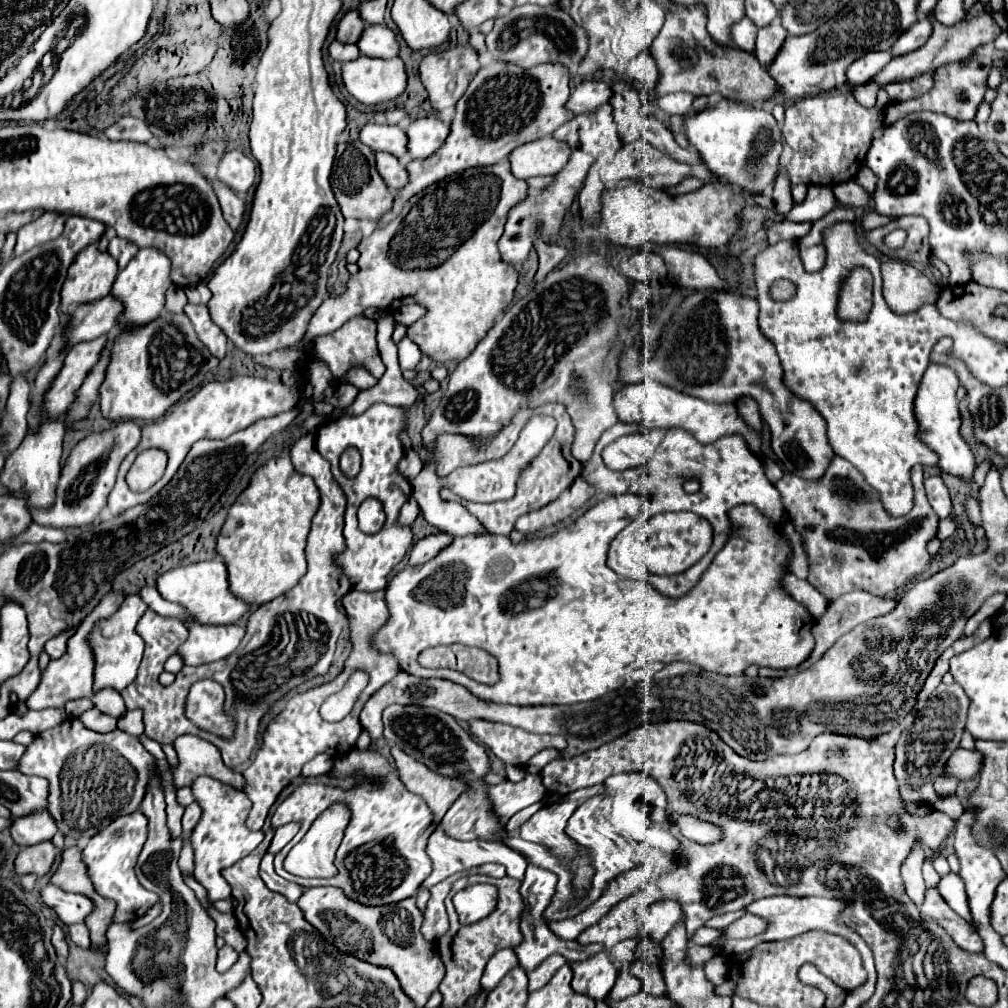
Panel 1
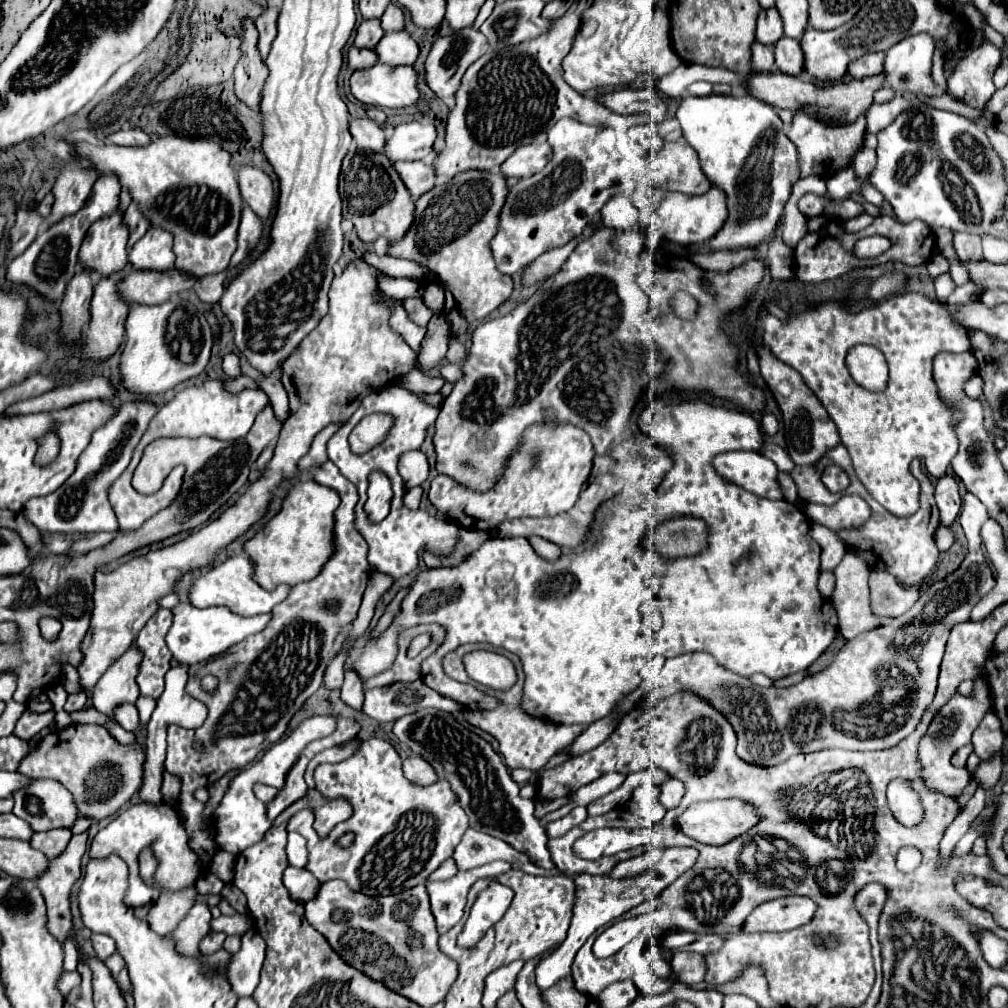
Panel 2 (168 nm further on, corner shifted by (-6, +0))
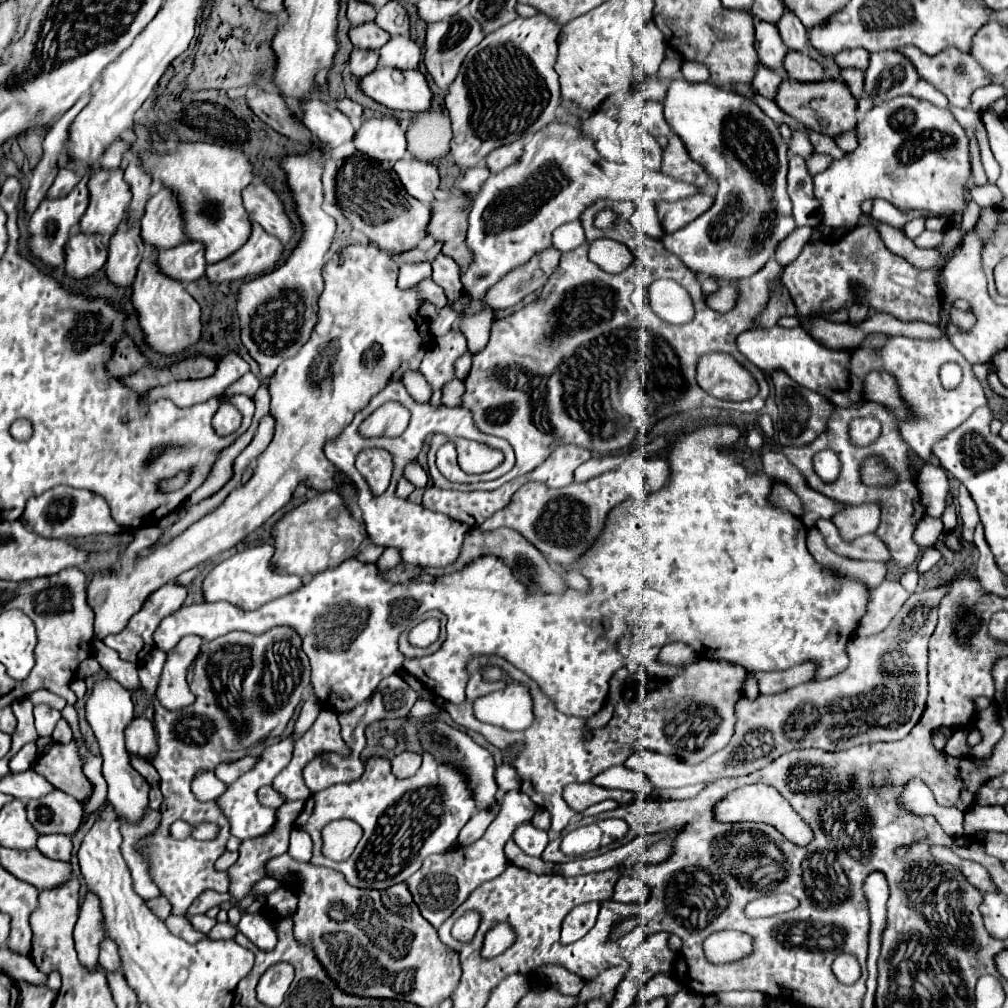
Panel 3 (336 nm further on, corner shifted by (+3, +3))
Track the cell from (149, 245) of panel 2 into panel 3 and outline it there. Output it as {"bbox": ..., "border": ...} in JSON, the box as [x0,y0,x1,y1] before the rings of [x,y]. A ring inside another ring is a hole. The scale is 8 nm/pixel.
{"bbox":[141,187,185,249],"border":[[[163,187],[157,195],[149,199],[145,205],[145,215],[141,217],[141,237],[147,245],[157,249],[171,249],[185,241],[185,219],[181,219],[181,209],[177,207],[177,195]]]}

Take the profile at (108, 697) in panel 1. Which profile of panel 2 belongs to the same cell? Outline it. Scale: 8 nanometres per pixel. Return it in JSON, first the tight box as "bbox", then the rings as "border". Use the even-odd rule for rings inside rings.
{"bbox":[114,704,138,732],"border":[[[134,704],[118,706],[118,710],[114,710],[114,718],[124,730],[136,732],[136,728],[138,728],[138,708]]]}

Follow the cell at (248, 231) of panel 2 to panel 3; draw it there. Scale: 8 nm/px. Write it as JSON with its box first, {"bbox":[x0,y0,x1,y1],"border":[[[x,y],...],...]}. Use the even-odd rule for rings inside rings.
{"bbox":[207,223,283,283],"border":[[[253,223],[249,241],[229,255],[227,259],[207,265],[207,277],[213,283],[231,283],[237,279],[255,279],[267,271],[279,267],[283,255],[283,245],[277,237],[269,235],[263,227]]]}

